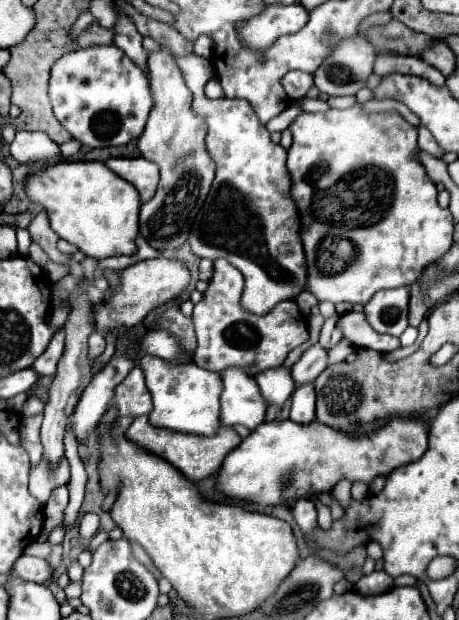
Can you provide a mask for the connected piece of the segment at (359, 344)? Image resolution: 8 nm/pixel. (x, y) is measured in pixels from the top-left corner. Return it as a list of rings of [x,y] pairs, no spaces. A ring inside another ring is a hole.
[[[346,312],[340,318],[340,328],[344,332],[344,338],[350,340],[354,348],[370,348],[380,354],[388,354],[392,350],[400,348],[400,340],[394,336],[380,336],[378,332],[372,332],[372,326],[366,322],[366,316],[362,312]]]

